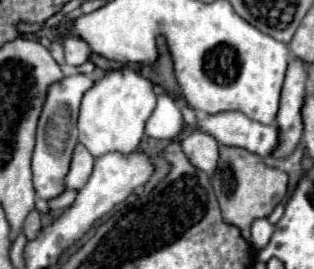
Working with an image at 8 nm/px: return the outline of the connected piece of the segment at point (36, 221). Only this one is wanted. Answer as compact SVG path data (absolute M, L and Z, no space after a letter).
M31 211L29 217L25 219L25 227L23 227L23 233L27 237L27 241L33 241L41 231L41 215L37 211Z

